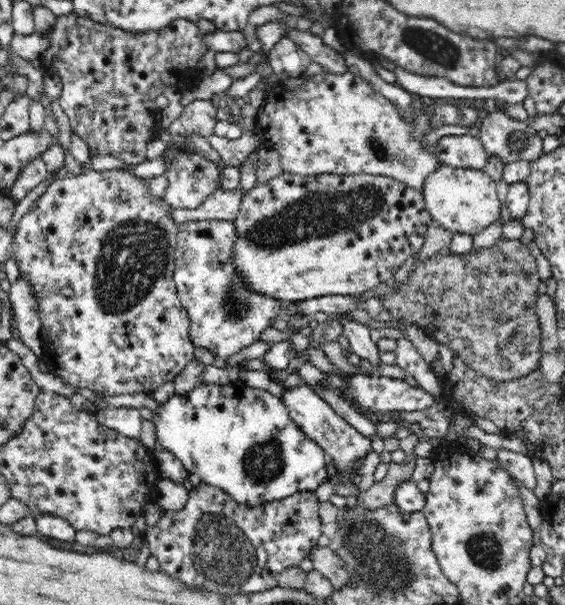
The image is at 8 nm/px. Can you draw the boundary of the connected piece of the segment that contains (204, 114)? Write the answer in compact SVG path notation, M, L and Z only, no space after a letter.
M213 100L195 101L184 107L180 117L175 119L167 130L158 126L151 136L154 138L162 132L168 131L171 134L179 135L201 135L201 137L209 139L214 134L214 127L218 120L215 110Z

